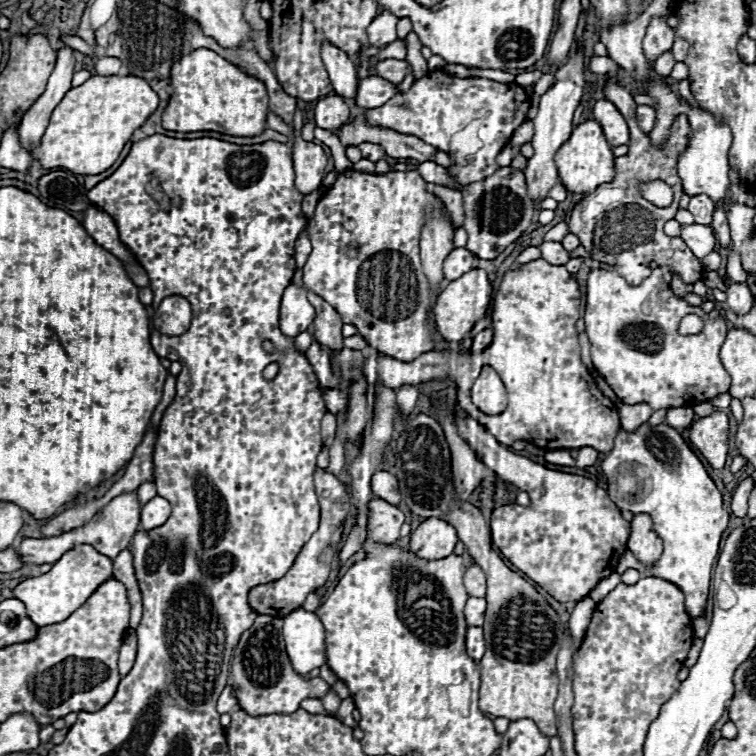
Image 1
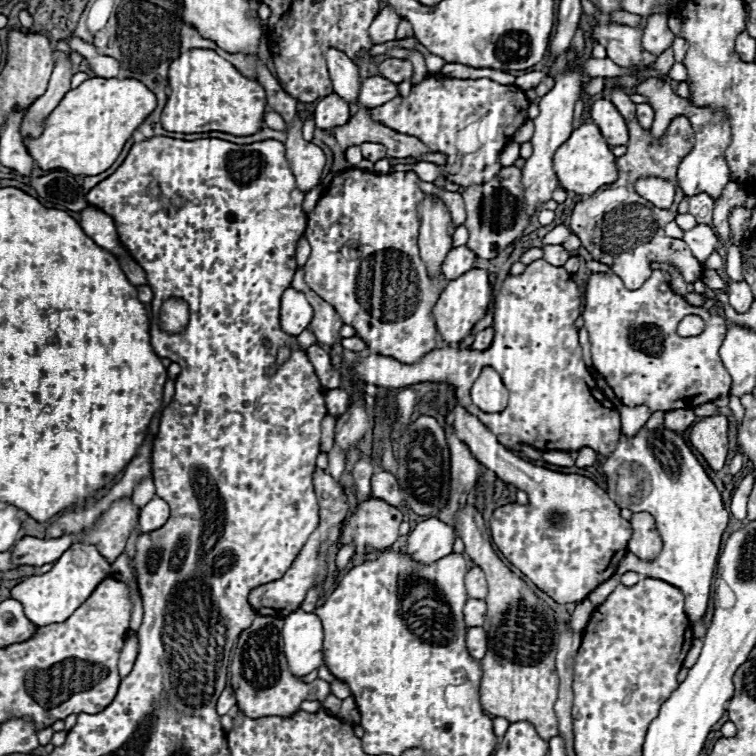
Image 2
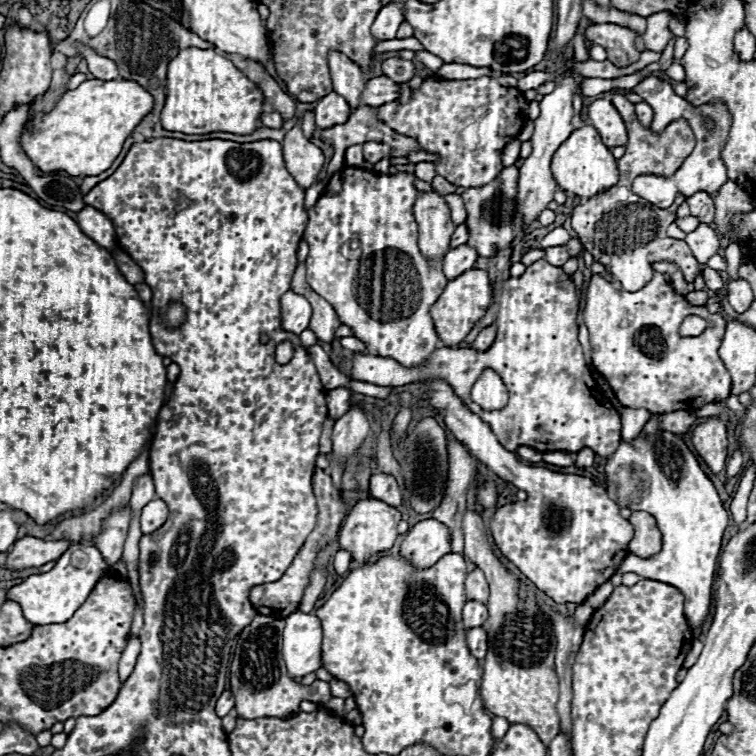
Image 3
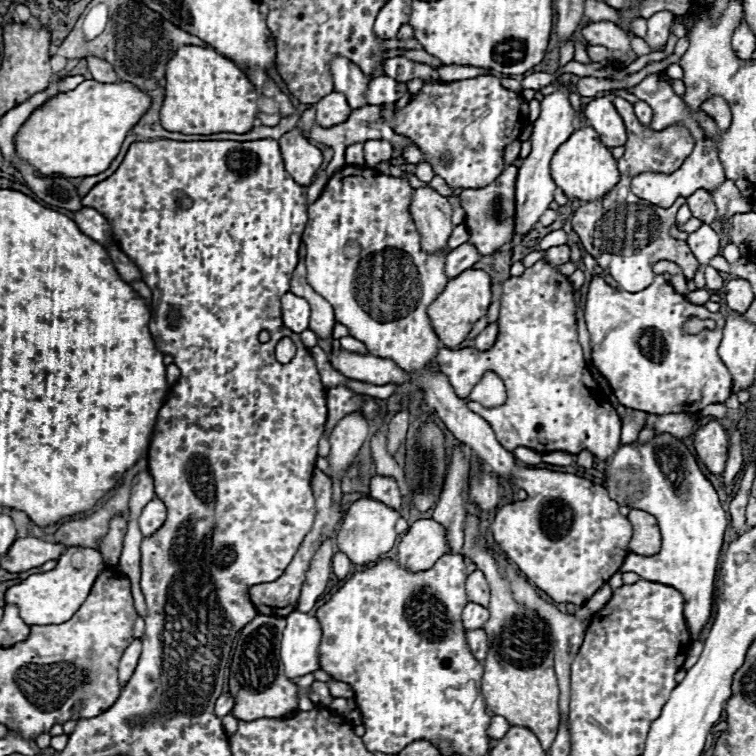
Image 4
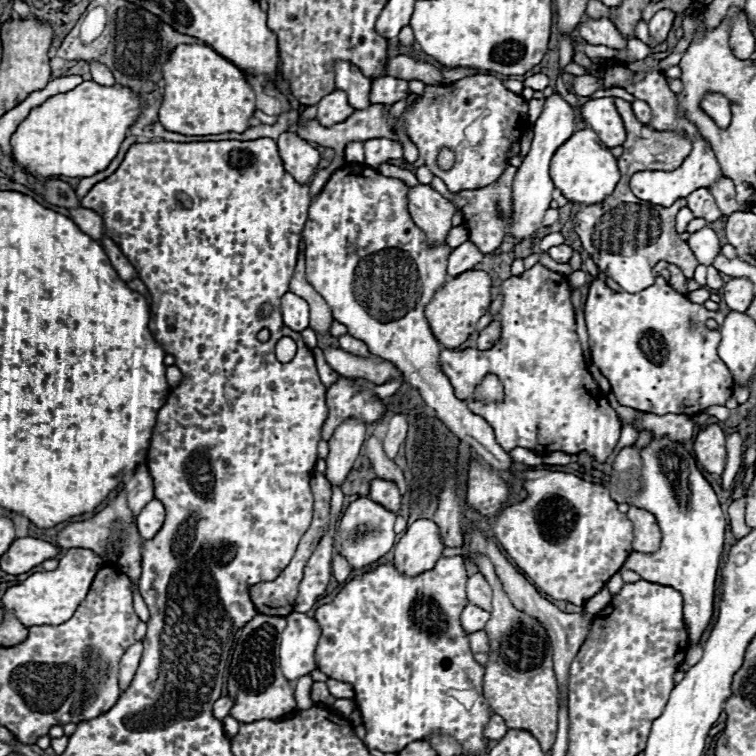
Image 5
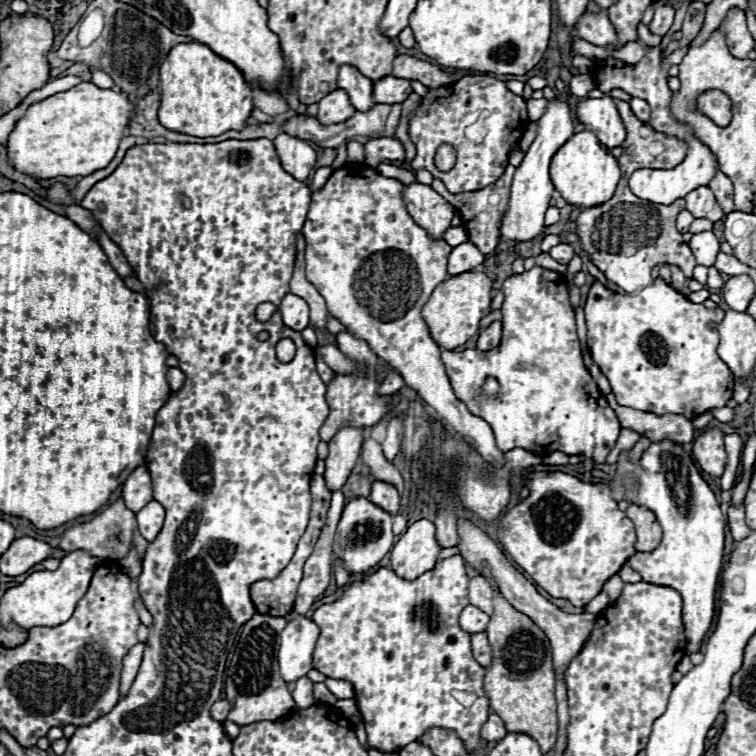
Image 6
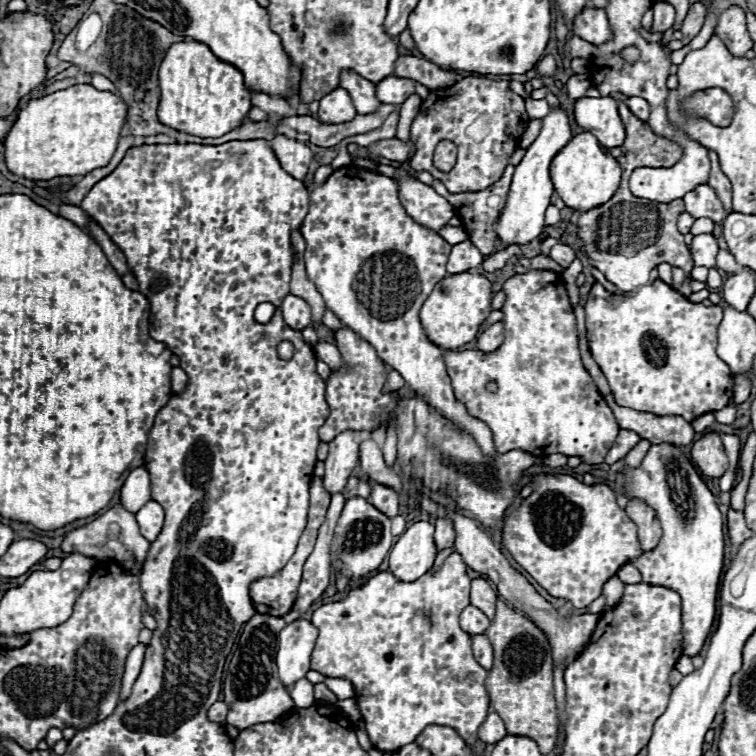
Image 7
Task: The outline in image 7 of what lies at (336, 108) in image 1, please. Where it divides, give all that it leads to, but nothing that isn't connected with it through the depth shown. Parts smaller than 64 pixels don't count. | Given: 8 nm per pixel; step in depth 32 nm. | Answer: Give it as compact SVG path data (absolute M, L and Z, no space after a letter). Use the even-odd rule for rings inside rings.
M336 88L320 100L318 120L322 124L344 124L356 116L356 108L344 88Z

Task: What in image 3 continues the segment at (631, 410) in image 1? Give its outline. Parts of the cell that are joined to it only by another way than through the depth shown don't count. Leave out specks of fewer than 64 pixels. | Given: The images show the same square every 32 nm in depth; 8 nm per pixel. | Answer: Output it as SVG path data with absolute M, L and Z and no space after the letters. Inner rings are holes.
M624 408L624 414L622 414L622 440L634 440L638 438L640 430L644 428L644 424L648 422L650 418L650 412L644 410L644 408Z

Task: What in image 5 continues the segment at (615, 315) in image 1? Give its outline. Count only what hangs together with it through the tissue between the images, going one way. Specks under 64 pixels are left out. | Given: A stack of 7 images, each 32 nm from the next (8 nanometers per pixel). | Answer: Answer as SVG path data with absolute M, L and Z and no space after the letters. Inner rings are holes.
M662 276L636 294L620 294L594 280L584 314L592 362L610 380L622 406L658 415L696 416L710 406L724 406L732 396L734 378L716 354L720 332L706 326L708 320L722 324L724 314L692 304Z

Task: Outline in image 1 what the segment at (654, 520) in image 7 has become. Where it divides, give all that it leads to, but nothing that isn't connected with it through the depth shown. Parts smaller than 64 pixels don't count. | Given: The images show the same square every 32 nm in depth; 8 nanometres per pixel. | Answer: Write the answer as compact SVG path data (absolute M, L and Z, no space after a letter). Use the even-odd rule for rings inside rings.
M634 514L628 550L642 562L652 566L662 554L662 540L654 532L654 522L648 514Z

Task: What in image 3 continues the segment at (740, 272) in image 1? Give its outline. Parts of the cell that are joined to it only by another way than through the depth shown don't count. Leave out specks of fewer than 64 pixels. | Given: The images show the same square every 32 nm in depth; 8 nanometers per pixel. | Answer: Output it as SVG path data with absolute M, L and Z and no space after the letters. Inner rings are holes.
M737 243L730 244L724 253L724 258L726 259L728 268L727 272L732 277L732 279L737 280L738 276L738 266L743 259L743 253Z

